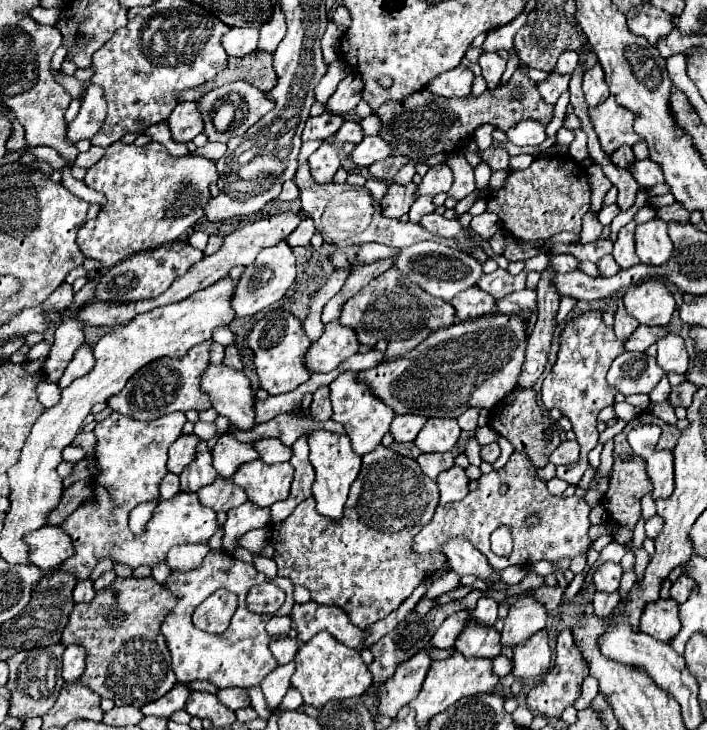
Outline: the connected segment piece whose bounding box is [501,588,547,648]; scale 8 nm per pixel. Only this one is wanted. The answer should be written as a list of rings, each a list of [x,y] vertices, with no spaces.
[[[533,588],[521,592],[517,602],[511,606],[507,618],[505,618],[505,628],[501,630],[501,642],[507,646],[515,646],[525,642],[531,634],[539,632],[545,628],[545,618],[547,610],[533,598]]]

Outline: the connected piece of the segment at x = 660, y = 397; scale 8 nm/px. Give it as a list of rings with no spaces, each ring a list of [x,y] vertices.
[[[667,375],[659,381],[657,386],[649,393],[650,401],[653,403],[660,403],[668,400],[671,393],[671,385],[668,381]]]

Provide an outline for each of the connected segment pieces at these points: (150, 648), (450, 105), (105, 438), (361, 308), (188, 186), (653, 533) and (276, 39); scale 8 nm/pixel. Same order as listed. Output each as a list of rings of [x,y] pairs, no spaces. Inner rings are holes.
[[[115,578],[113,584],[95,594],[93,602],[75,604],[63,630],[63,646],[79,644],[87,650],[83,684],[101,698],[111,698],[115,706],[145,706],[165,696],[175,686],[171,654],[161,634],[161,622],[177,604],[177,598],[149,578]]]
[[[517,68],[507,84],[485,90],[481,96],[469,94],[465,98],[447,100],[425,88],[409,98],[385,102],[385,106],[379,106],[373,114],[381,120],[379,138],[385,138],[385,142],[393,146],[391,156],[405,156],[409,162],[417,164],[433,154],[453,154],[461,150],[471,140],[473,132],[483,124],[493,124],[503,132],[521,120],[537,120],[547,126],[553,116],[553,106],[541,98],[537,84],[527,76],[527,70]]]
[[[113,412],[109,418],[101,420],[95,426],[95,436],[97,436],[97,468],[99,468],[99,476],[95,478],[97,486],[95,486],[95,498],[93,502],[85,502],[77,508],[77,512],[73,512],[61,526],[63,532],[67,532],[73,540],[73,548],[75,548],[75,556],[69,558],[67,562],[61,564],[61,568],[57,570],[67,570],[73,572],[79,580],[87,580],[95,568],[95,564],[101,558],[109,558],[113,562],[121,562],[125,566],[137,568],[137,566],[155,566],[159,562],[165,560],[169,548],[177,546],[177,544],[207,544],[207,540],[217,532],[217,520],[215,520],[215,512],[209,508],[203,508],[197,494],[185,494],[179,492],[175,498],[171,500],[163,500],[159,496],[159,482],[163,480],[163,476],[167,474],[167,450],[169,446],[181,436],[181,428],[187,422],[183,412],[173,412],[167,416],[161,416],[157,420],[151,422],[139,422],[133,418],[127,418],[119,412]],[[157,500],[157,508],[153,510],[151,520],[145,526],[145,532],[141,536],[131,534],[127,522],[129,522],[129,512],[143,502],[151,502]]]
[[[391,266],[385,274],[371,280],[367,286],[363,286],[355,296],[351,296],[343,304],[339,322],[355,330],[359,344],[373,348],[381,340],[387,340],[387,342],[405,340],[427,326],[431,330],[447,328],[455,322],[455,310],[449,302],[431,298],[425,290],[421,290],[421,286],[417,286],[415,282],[409,282],[409,278],[401,274],[401,270]]]
[[[115,142],[107,146],[105,156],[87,170],[83,182],[89,188],[103,192],[107,196],[107,204],[101,208],[95,220],[89,220],[85,226],[81,226],[77,234],[77,246],[87,258],[93,258],[99,264],[111,268],[131,254],[153,250],[157,246],[175,242],[185,230],[193,228],[195,222],[201,220],[203,206],[211,198],[209,184],[217,182],[217,168],[215,168],[215,162],[205,156],[187,154],[183,158],[173,158],[165,150],[165,146],[159,142],[151,142],[147,146]]]
[[[653,516],[653,518],[649,518],[645,522],[645,534],[649,538],[657,538],[657,534],[661,532],[661,528],[663,528],[663,518],[661,516]]]
[[[277,6],[277,8],[275,8],[275,12],[273,12],[273,18],[271,18],[267,24],[263,24],[263,26],[261,26],[259,50],[273,54],[273,52],[277,50],[279,42],[281,42],[281,40],[283,40],[283,36],[285,36],[285,28],[287,28],[287,24],[285,24],[285,16],[283,16],[281,8]]]

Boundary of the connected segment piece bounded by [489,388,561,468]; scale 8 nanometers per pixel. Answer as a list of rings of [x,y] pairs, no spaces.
[[[515,388],[509,392],[495,408],[489,410],[489,426],[503,438],[507,438],[515,450],[525,450],[533,460],[535,468],[543,468],[549,462],[551,452],[559,446],[559,428],[545,416],[537,404],[537,394],[533,388]]]

